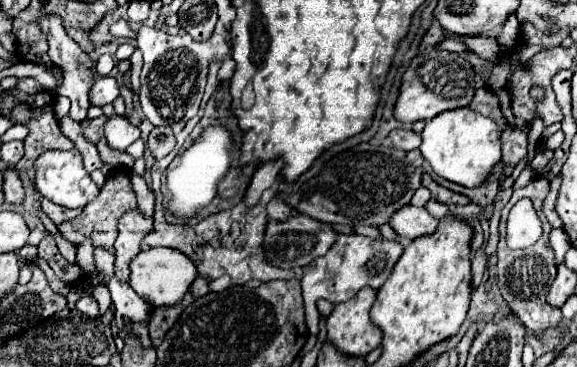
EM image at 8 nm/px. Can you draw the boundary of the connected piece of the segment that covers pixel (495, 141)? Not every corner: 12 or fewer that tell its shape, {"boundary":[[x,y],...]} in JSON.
{"boundary":[[451,109],[427,121],[433,171],[477,187],[501,161],[493,119]]}

